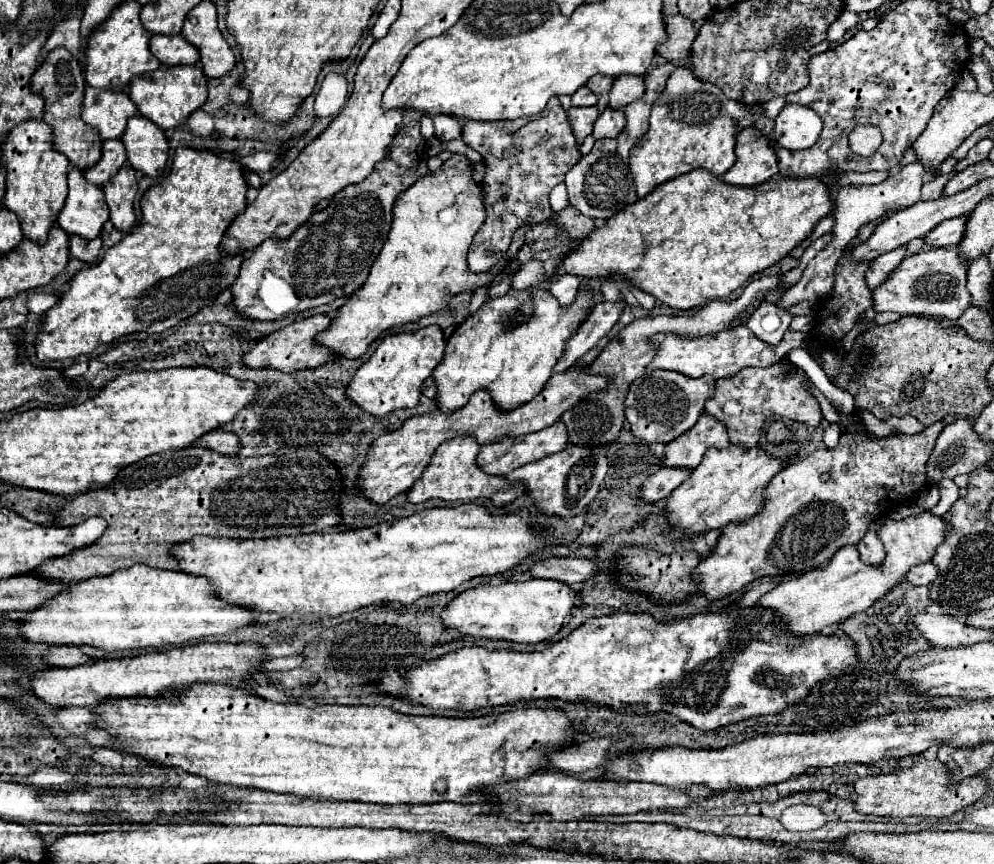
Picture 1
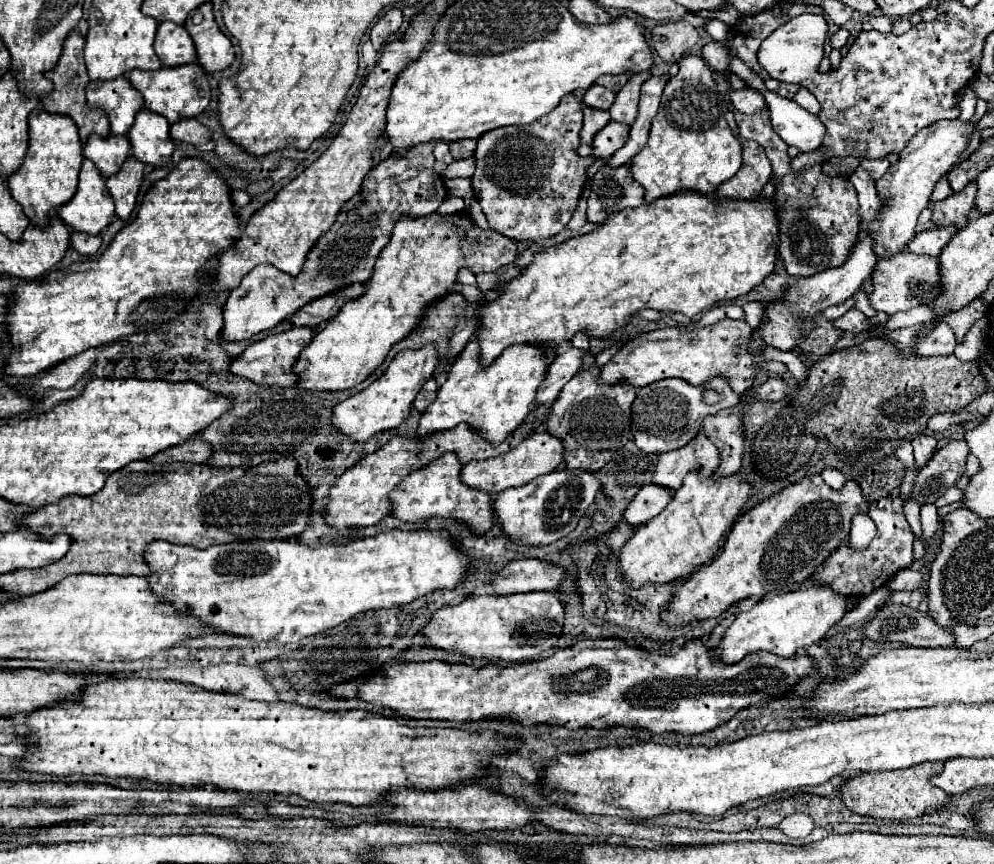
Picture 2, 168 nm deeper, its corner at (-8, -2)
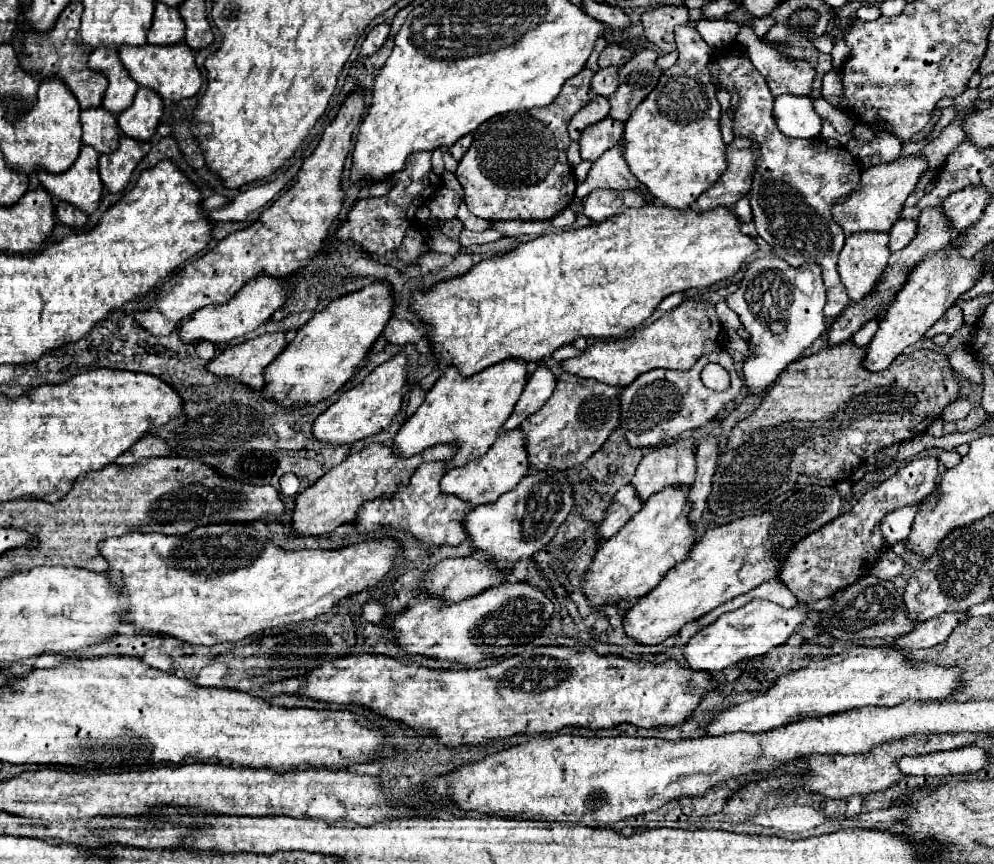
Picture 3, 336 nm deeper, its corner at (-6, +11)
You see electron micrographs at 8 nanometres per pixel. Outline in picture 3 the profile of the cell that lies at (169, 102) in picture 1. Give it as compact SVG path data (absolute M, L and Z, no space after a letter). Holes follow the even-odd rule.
M145 44L143 48L119 48L119 58L127 68L129 76L135 78L139 86L147 86L155 90L161 98L179 102L183 98L191 98L201 88L201 72L195 66L195 58L187 44L173 44L173 46L151 46Z

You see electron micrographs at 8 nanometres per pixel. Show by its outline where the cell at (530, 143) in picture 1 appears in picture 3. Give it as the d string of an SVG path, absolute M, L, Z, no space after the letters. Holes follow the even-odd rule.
M583 68L583 72L569 78L557 96L557 100L545 108L509 112L503 116L493 116L483 122L473 132L473 144L459 162L457 180L465 192L465 204L469 212L477 218L489 222L497 220L551 220L557 212L567 208L575 196L575 176L573 168L567 162L567 148L571 144L567 124L575 112L579 112L591 100L591 78L595 72Z

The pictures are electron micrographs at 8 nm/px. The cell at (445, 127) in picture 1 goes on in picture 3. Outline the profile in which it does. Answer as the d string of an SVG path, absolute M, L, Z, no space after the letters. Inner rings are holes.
M467 134L467 136L463 136L463 140L457 140L451 148L449 148L449 152L451 152L451 156L459 162L461 158L463 158L463 154L467 152L467 148L469 148L469 144L471 144L471 140L473 140L473 136L471 134Z

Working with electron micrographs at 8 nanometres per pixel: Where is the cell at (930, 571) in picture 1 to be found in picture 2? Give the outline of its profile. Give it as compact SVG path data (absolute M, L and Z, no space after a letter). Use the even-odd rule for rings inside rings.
M905 569L905 571L897 573L897 575L893 577L893 581L889 581L887 585L889 585L889 589L893 589L893 591L913 591L913 589L917 589L919 585L923 585L923 581L925 581L925 575L923 575L923 573L915 573L915 571L911 571L911 569Z

